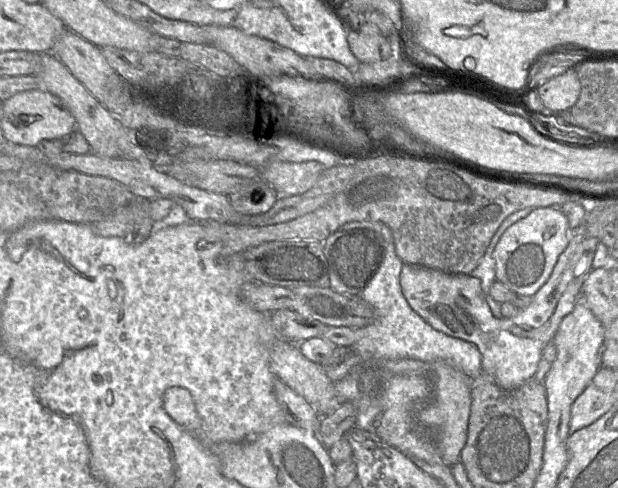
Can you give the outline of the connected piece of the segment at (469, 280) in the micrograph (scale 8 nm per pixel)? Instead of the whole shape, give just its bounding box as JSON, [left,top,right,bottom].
[400,224,599,390]

